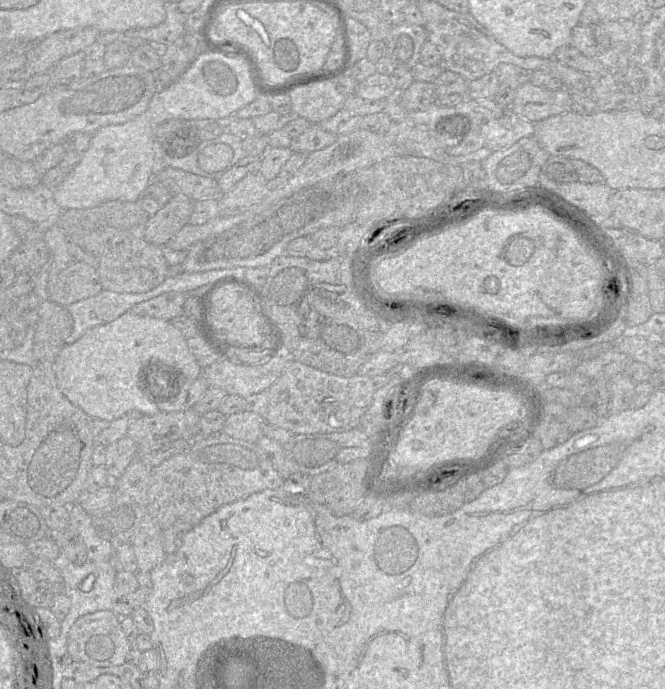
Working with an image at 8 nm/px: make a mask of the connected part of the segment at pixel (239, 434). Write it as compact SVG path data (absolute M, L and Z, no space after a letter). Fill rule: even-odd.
M245 410L227 415L222 431L233 438L257 443L258 439L264 435L266 423L264 416Z

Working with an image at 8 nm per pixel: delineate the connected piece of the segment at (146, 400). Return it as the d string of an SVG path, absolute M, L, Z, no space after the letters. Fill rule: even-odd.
M129 310L111 322L92 327L81 338L79 338L75 342L65 344L65 346L61 349L56 359L54 360L53 371L56 376L59 390L72 404L79 407L92 419L112 421L130 412L139 412L141 415L155 415L160 412L160 409L158 407L158 399L157 399L158 395L152 393L154 386L152 387L151 390L149 390L149 393L147 392L147 388L146 388L147 387L146 382L149 381L147 376L149 375L149 368L150 368L149 365L154 366L153 368L158 367L158 370L150 369L150 371L166 373L168 375L168 379L172 380L171 388L173 388L173 390L176 390L176 387L178 386L175 374L179 375L177 378L179 378L180 376L185 376L185 378L188 378L188 380L195 380L202 375L202 369L203 369L199 365L197 359L195 358L191 350L189 349L187 338L183 335L183 333L179 329L177 329L170 322L170 320L162 320L158 318L149 317L146 315L140 315L134 312L133 310Z

